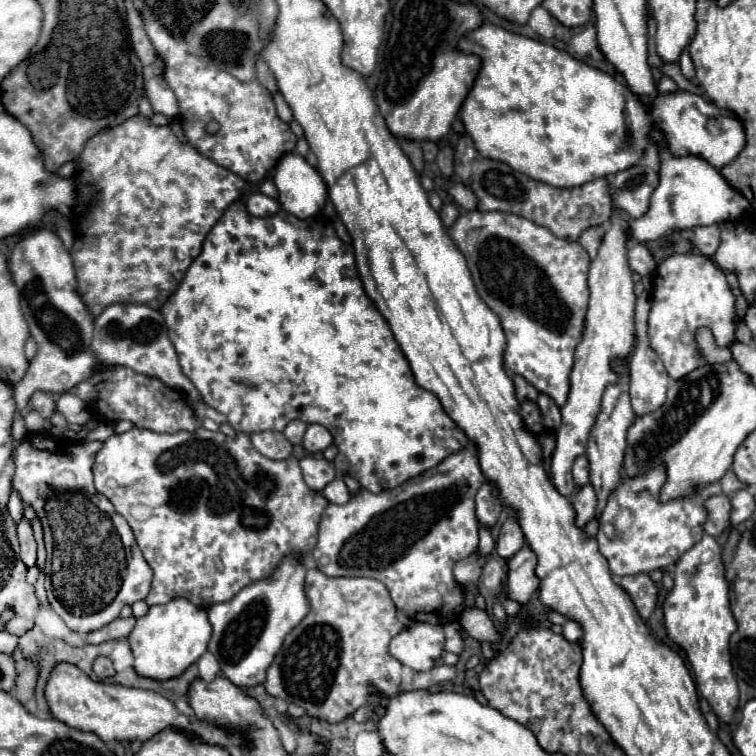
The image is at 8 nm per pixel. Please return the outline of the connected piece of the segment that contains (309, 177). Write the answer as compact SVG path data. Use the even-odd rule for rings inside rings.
M287 153L273 171L273 183L279 191L279 205L299 219L315 217L323 211L327 185L321 173L299 153Z

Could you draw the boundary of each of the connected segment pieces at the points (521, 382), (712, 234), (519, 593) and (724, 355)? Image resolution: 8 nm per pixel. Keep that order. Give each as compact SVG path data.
M511 375L511 381L513 381L513 385L515 385L515 397L517 397L519 401L531 401L531 403L537 401L537 397L539 397L537 389L535 389L533 385L529 385L523 377Z
M707 225L707 227L695 227L695 247L705 257L713 257L719 247L719 225Z
M527 545L515 553L509 561L509 597L525 605L531 595L539 589L539 577L535 577L535 553Z
M707 327L695 331L695 341L697 341L697 345L699 345L699 353L701 353L705 365L729 363L729 361L733 359L729 347L719 347L719 345L715 345L715 337L711 337L711 329L707 329Z

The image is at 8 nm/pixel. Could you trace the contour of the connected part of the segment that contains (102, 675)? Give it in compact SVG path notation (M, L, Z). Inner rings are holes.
M97 657L93 663L93 671L99 679L107 679L107 677L115 675L115 669L113 669L113 663L109 657Z

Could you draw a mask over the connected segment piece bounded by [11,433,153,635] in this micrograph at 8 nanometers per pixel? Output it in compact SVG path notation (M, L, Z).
M33 433L27 435L27 439L23 439L13 451L15 461L15 475L11 481L13 491L21 495L23 505L31 505L35 509L43 525L49 561L53 551L53 583L51 565L47 565L45 569L49 603L55 609L55 613L65 621L65 625L81 635L101 629L103 625L119 617L119 611L125 605L145 599L151 589L153 577L151 567L147 565L141 549L137 547L133 531L129 529L127 521L115 511L113 513L111 509L107 511L107 503L103 503L103 497L93 487L91 465L99 449L101 449L99 441L75 443L71 439L67 441L55 439L47 433Z

